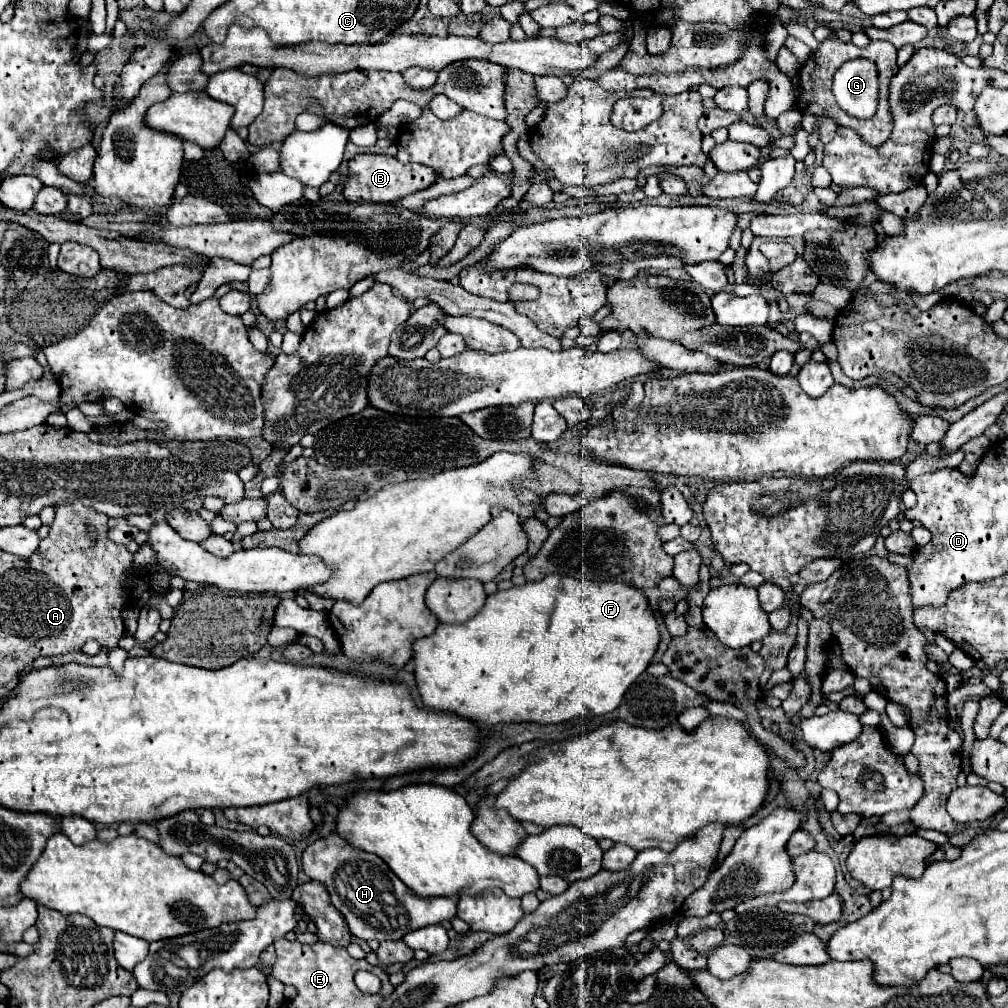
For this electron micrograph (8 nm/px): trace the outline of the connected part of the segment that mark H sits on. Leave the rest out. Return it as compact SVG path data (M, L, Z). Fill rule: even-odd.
M337 831L329 833L327 837L321 837L313 843L307 845L307 849L301 855L301 867L305 871L307 877L323 883L331 895L331 903L343 913L349 931L363 941L369 939L377 939L377 941L397 941L403 935L427 927L427 925L437 925L437 923L445 923L445 921L453 921L457 917L457 903L449 897L419 897L415 893L411 893L407 889L407 885L387 867L387 863L383 859L379 859L373 853L367 853L363 849L357 849L353 845L349 845Z

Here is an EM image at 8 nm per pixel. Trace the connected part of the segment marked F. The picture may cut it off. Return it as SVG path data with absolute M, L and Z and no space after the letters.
M547 575L541 581L527 581L525 585L515 585L505 591L497 591L487 597L487 603L483 611L479 611L473 619L459 623L459 625L447 625L441 623L437 631L431 637L423 637L415 641L415 677L417 687L421 693L421 701L425 707L433 711L451 711L461 717L481 721L485 727L493 727L497 723L561 723L575 717L593 717L593 715L605 715L611 713L623 699L625 691L635 683L635 679L649 667L651 659L657 653L661 635L659 635L659 623L655 619L655 613L649 605L647 595L643 589L635 589L631 585L623 585L617 581L581 581L571 579L563 575Z

